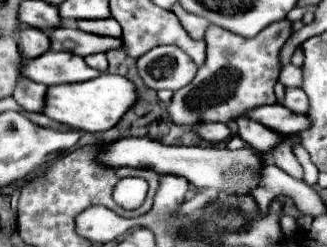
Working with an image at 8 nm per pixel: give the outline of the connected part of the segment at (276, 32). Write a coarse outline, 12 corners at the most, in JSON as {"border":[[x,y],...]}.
{"border":[[288,19],[252,39],[210,25],[172,123],[228,123],[274,105]]}

